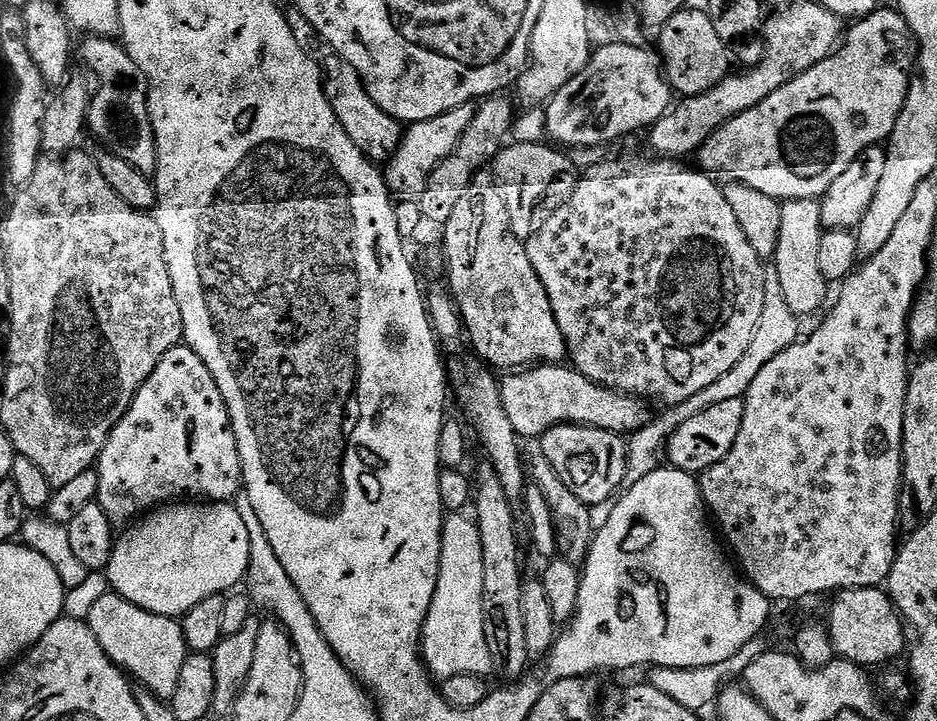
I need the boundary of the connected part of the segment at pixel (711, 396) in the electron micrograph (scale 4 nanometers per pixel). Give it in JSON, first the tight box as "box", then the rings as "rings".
{"box":[620,266,802,493],"rings":[[[774,266],[765,267],[764,277],[766,278],[766,302],[762,302],[762,318],[758,318],[758,330],[754,330],[754,338],[750,342],[750,347],[746,349],[746,354],[742,354],[740,361],[732,369],[726,370],[726,374],[722,374],[722,378],[718,378],[718,382],[706,386],[706,390],[694,394],[694,398],[681,404],[671,405],[667,410],[661,411],[664,413],[657,420],[656,417],[651,419],[649,424],[627,437],[626,474],[620,483],[621,493],[629,492],[635,483],[646,478],[646,474],[650,474],[658,467],[656,455],[659,452],[661,455],[662,449],[674,434],[674,430],[678,430],[678,426],[682,426],[684,422],[690,422],[690,418],[694,418],[710,406],[730,402],[730,398],[743,400],[754,383],[754,378],[758,378],[759,372],[766,367],[766,362],[778,358],[778,354],[782,354],[782,350],[786,350],[791,344],[801,339],[800,324],[802,324],[802,320],[801,317],[794,314],[794,310],[790,310],[790,305],[786,302],[786,294],[782,294],[782,282],[778,282],[778,270]]]}

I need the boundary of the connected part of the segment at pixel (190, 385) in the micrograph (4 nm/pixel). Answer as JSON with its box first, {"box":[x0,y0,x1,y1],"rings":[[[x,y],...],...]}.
{"box":[98,346,243,526],"rings":[[[187,346],[172,348],[158,362],[154,374],[146,378],[130,410],[108,435],[98,461],[98,503],[113,525],[124,526],[173,502],[235,501],[241,495],[243,479],[238,442],[218,382],[214,382],[195,350]]]}

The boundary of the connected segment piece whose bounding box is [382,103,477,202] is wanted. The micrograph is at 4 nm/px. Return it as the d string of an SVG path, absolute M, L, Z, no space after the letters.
M475 103L463 104L446 114L438 114L438 118L430 118L411 125L401 135L399 146L396 147L395 152L387 161L386 167L388 169L385 167L382 172L389 193L397 201L419 201L420 195L424 193L426 186L430 182L430 174L434 174L434 170L447 156L455 153L466 126L470 126L470 122L474 122L476 110L477 105Z

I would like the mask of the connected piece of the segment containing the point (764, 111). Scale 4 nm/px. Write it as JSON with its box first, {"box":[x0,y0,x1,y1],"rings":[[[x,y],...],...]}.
{"box":[698,6,917,202],"rings":[[[892,6],[889,8],[877,7],[876,11],[870,13],[869,16],[857,19],[853,24],[856,25],[849,32],[847,29],[846,35],[836,51],[822,62],[818,62],[818,66],[806,70],[801,76],[794,78],[786,86],[782,86],[782,90],[774,90],[774,94],[770,94],[770,98],[758,102],[758,106],[738,114],[732,120],[727,120],[719,130],[712,133],[710,139],[704,143],[698,153],[698,159],[705,164],[701,165],[708,170],[717,168],[718,171],[725,172],[730,179],[737,180],[738,183],[745,184],[748,188],[753,188],[751,190],[753,193],[768,196],[772,200],[781,202],[786,200],[819,200],[821,196],[826,194],[826,190],[830,190],[830,186],[834,186],[834,182],[846,171],[846,166],[850,166],[850,162],[859,158],[867,148],[877,147],[881,142],[887,141],[889,134],[894,130],[894,122],[904,105],[904,99],[908,93],[908,81],[912,79],[917,53],[917,49],[914,47],[914,37],[908,28],[908,23]]]}

